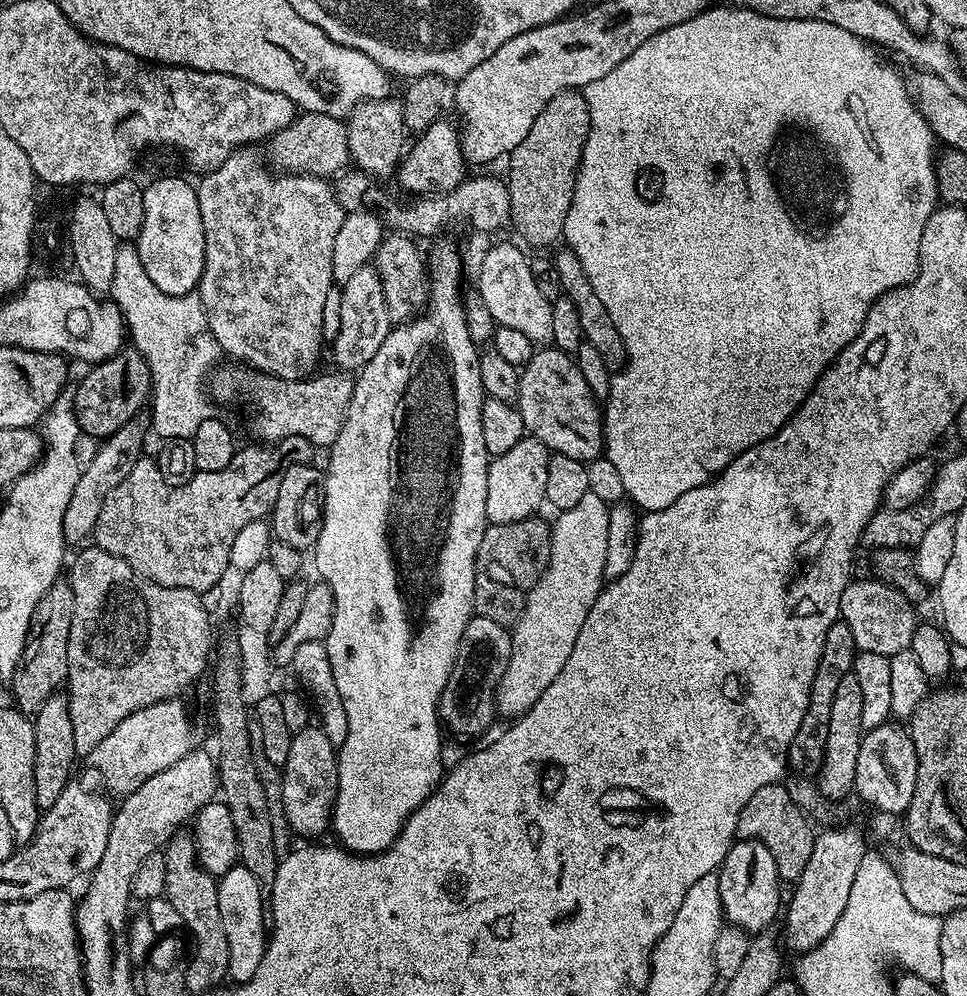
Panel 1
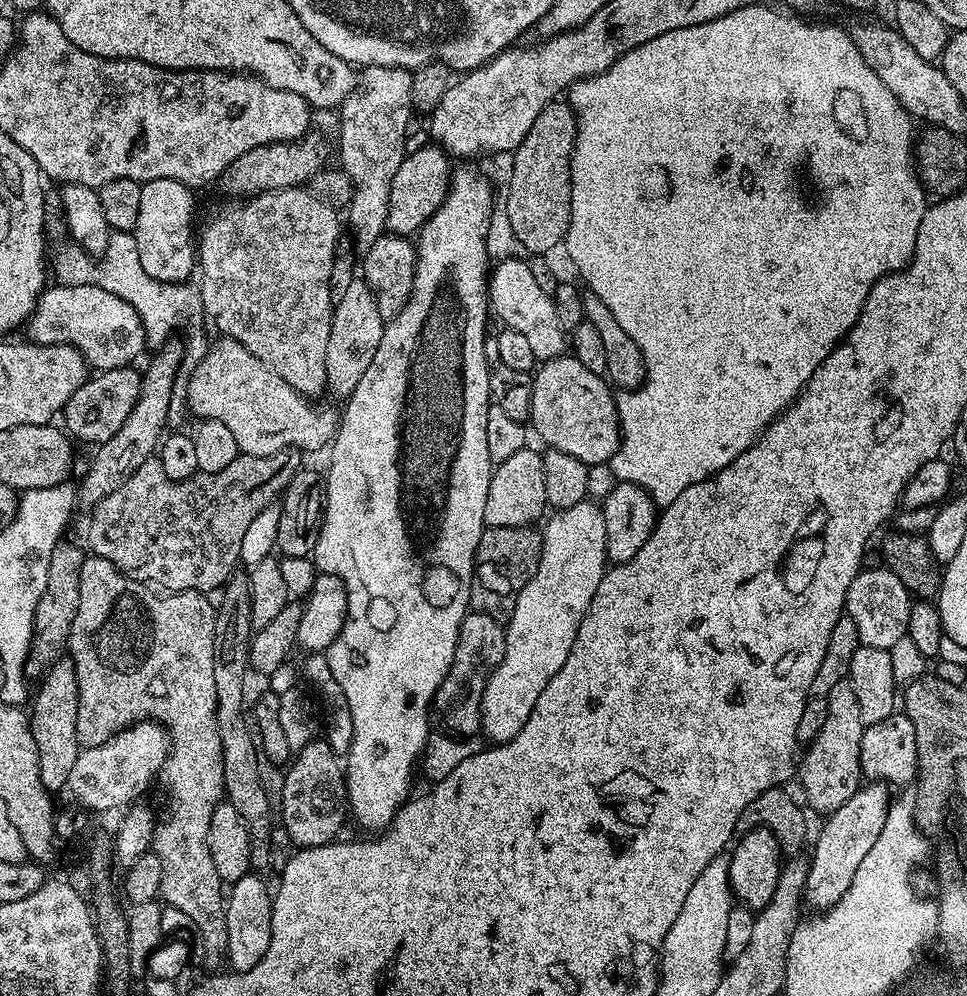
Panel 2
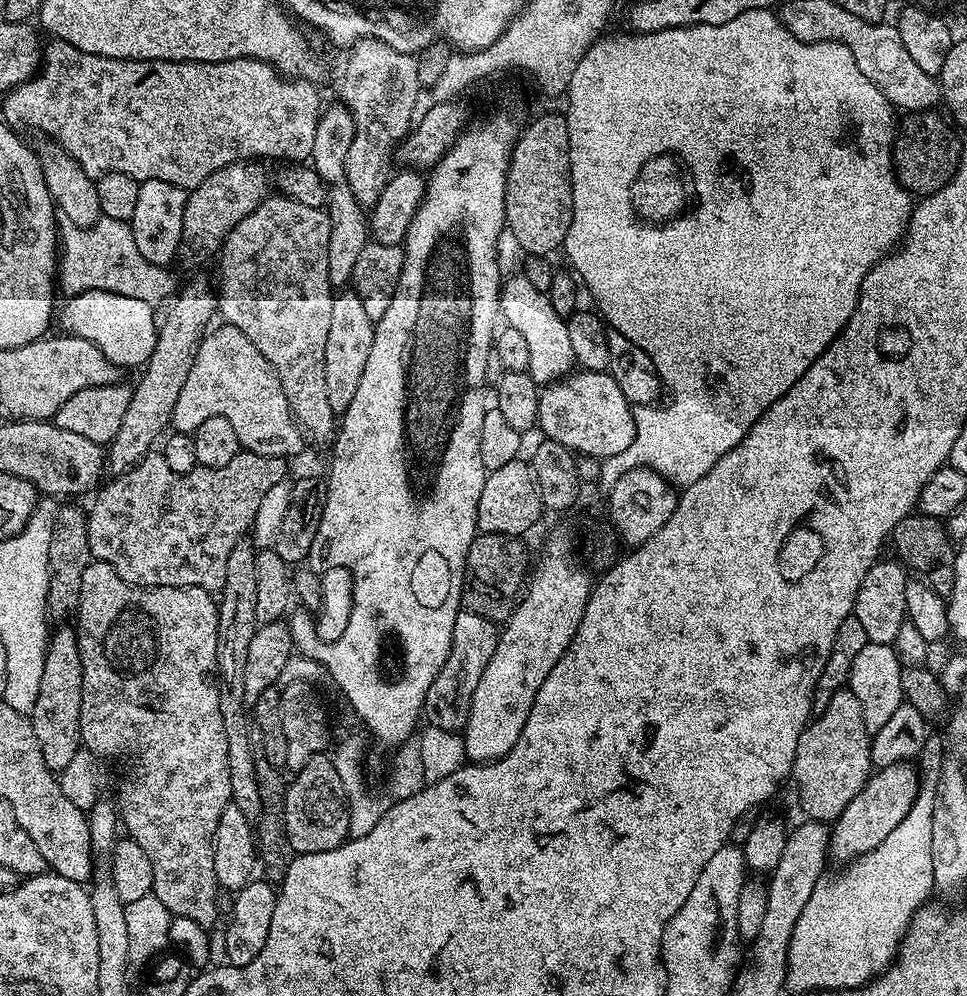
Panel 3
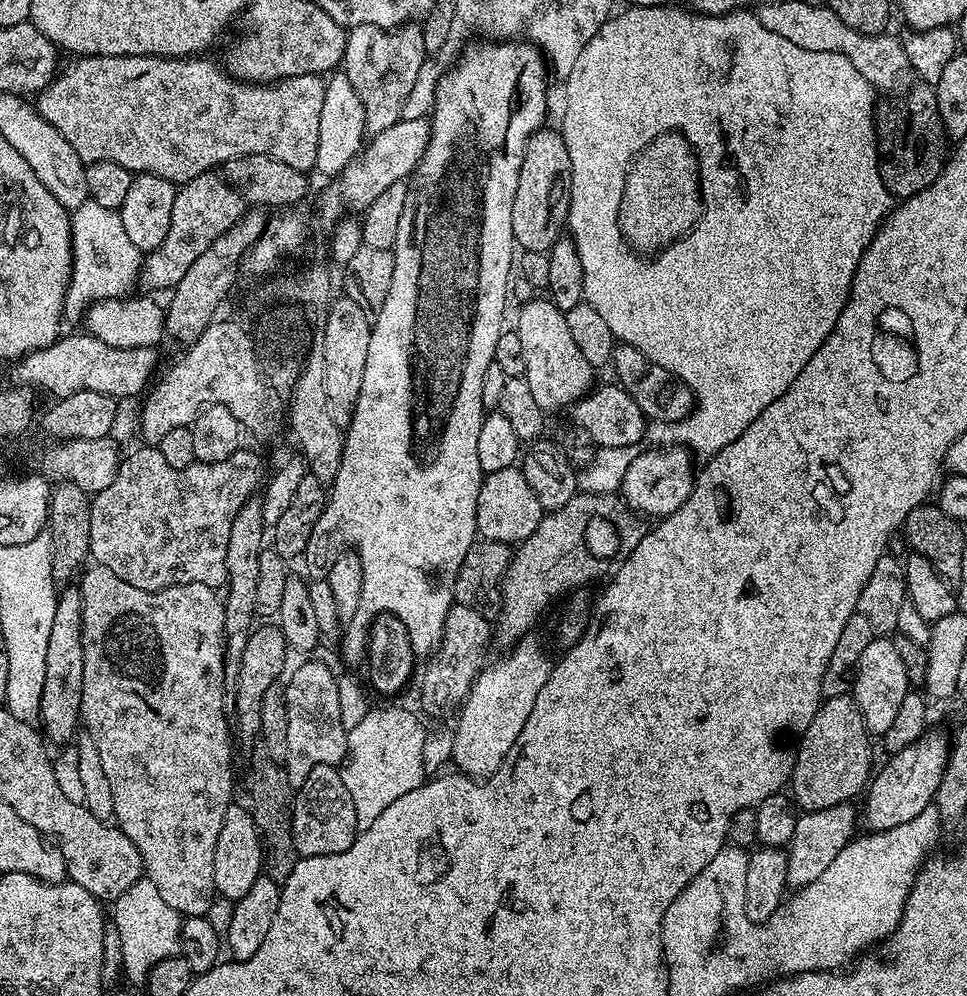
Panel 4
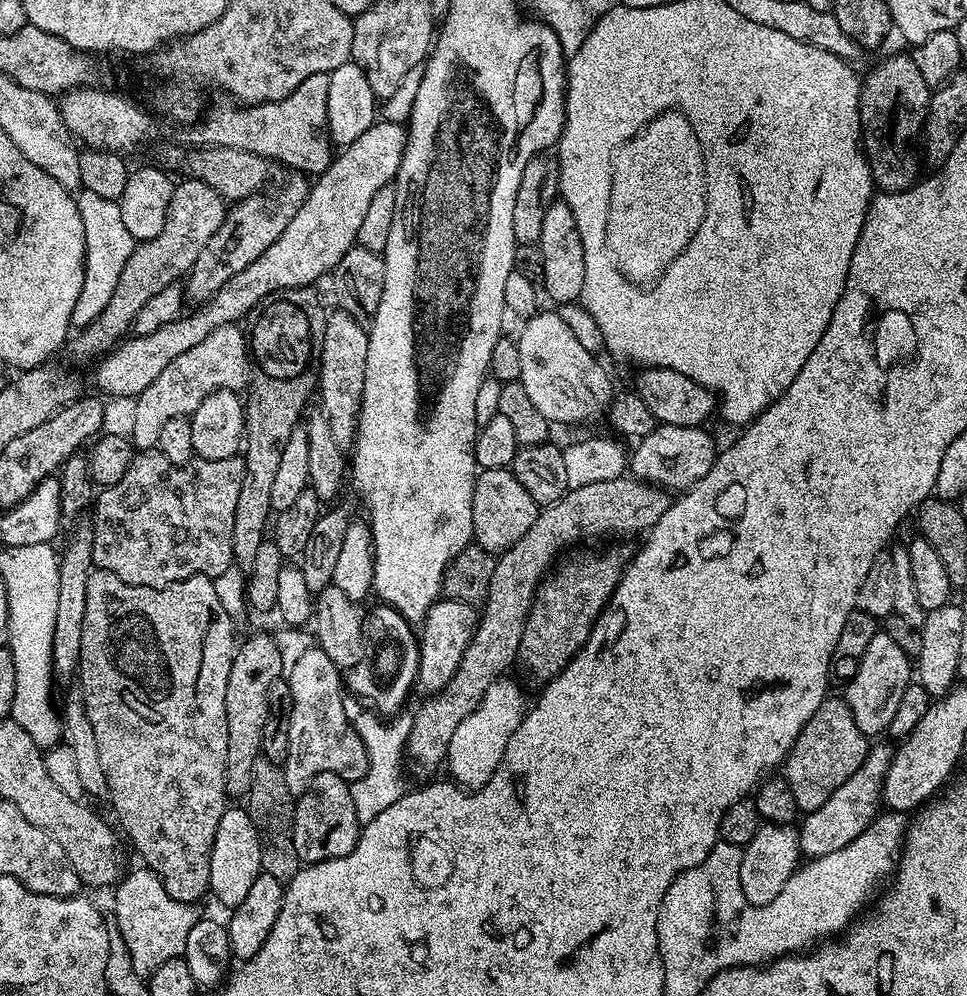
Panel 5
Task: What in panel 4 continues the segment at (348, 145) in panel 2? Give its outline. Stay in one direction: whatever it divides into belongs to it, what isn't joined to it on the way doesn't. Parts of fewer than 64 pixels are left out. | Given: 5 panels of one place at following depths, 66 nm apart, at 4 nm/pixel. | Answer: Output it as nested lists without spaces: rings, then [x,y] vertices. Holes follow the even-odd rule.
[[[409,22],[391,30],[363,24],[348,32],[342,72],[348,76],[361,99],[369,133],[390,130],[390,126],[401,120],[402,102],[406,102],[418,78],[418,70],[422,70],[425,62],[426,53],[419,23]]]

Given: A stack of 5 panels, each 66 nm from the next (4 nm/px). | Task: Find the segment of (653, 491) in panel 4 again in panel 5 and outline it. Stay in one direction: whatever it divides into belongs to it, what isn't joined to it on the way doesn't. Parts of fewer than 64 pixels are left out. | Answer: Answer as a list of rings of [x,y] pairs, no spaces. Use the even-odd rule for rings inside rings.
[[[657,423],[656,428],[641,440],[635,441],[630,452],[630,472],[635,479],[672,494],[683,494],[693,488],[714,466],[718,455],[716,440],[708,433],[707,427],[670,426]]]

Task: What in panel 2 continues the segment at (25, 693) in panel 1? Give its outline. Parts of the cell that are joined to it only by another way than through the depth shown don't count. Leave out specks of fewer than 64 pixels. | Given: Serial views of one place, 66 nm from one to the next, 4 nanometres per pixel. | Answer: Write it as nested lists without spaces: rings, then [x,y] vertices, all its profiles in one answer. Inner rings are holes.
[[[60,542],[53,550],[50,568],[47,571],[46,588],[42,591],[38,606],[34,610],[32,641],[28,661],[24,663],[24,671],[29,677],[42,677],[55,660],[65,655],[74,614],[78,614],[78,590],[82,578],[82,562],[86,555],[85,549],[81,548],[76,544]]]

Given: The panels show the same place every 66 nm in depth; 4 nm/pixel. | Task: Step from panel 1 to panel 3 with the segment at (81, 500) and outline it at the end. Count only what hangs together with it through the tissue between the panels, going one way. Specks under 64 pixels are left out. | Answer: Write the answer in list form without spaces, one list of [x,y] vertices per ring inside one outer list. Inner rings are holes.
[[[194,278],[179,287],[166,307],[168,313],[159,321],[154,350],[146,367],[139,373],[140,381],[132,388],[130,407],[122,417],[122,426],[107,445],[106,468],[109,473],[127,472],[141,456],[153,451],[155,444],[152,443],[156,439],[156,443],[161,439],[164,424],[166,428],[174,402],[178,400],[178,390],[182,390],[182,382],[186,382],[186,374],[190,374],[190,366],[194,366],[198,346],[206,335],[206,329],[213,323],[212,316],[214,320],[217,315],[215,289],[209,279]]]

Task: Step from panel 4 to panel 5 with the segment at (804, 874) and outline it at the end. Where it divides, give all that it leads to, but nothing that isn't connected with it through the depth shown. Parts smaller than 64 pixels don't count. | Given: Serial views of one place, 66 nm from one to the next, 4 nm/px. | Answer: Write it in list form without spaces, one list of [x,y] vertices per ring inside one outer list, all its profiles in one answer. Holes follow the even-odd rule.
[[[873,743],[869,747],[862,766],[846,780],[818,810],[807,813],[803,817],[804,825],[799,825],[800,850],[805,857],[815,858],[832,854],[834,850],[842,850],[842,846],[850,846],[858,834],[862,834],[882,812],[884,795],[884,779],[888,773],[888,764],[892,761],[893,745]]]

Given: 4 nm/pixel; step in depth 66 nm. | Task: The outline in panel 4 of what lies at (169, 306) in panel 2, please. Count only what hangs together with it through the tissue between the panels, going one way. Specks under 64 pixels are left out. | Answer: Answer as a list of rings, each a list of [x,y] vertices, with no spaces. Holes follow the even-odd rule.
[[[89,198],[82,206],[71,209],[72,221],[72,280],[64,299],[64,320],[76,324],[85,319],[91,304],[100,300],[118,300],[129,295],[140,279],[142,253],[122,226],[115,208],[107,208]]]

